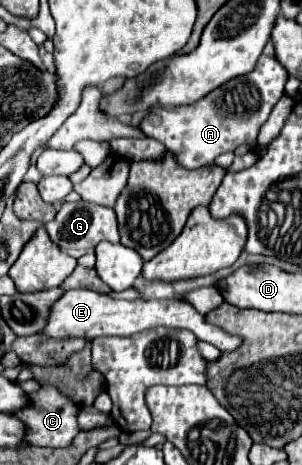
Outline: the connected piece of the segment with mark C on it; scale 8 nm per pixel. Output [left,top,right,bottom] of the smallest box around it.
[16,385,78,447]

